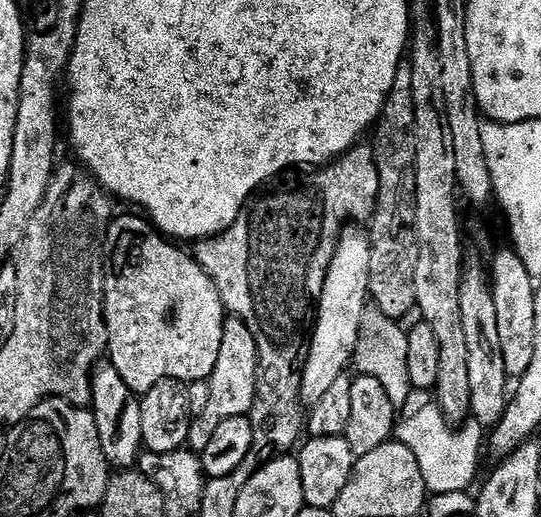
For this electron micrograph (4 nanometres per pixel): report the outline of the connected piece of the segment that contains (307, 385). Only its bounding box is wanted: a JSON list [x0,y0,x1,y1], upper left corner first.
[301,225,370,408]

